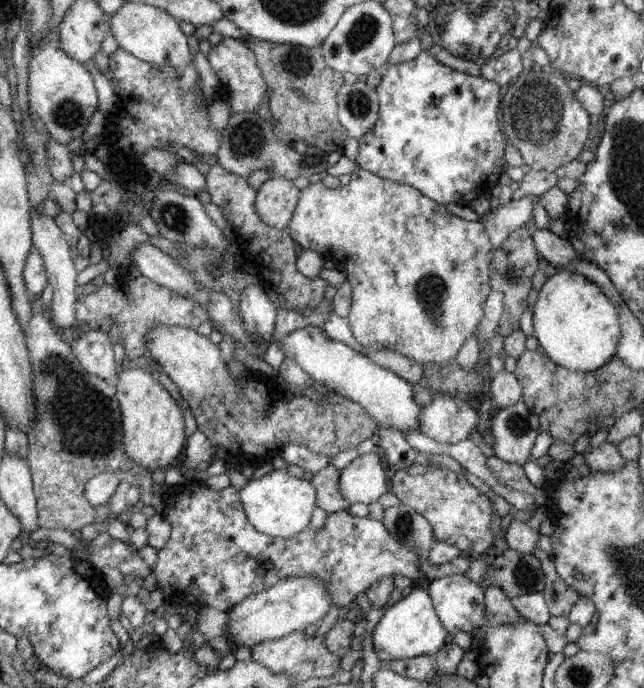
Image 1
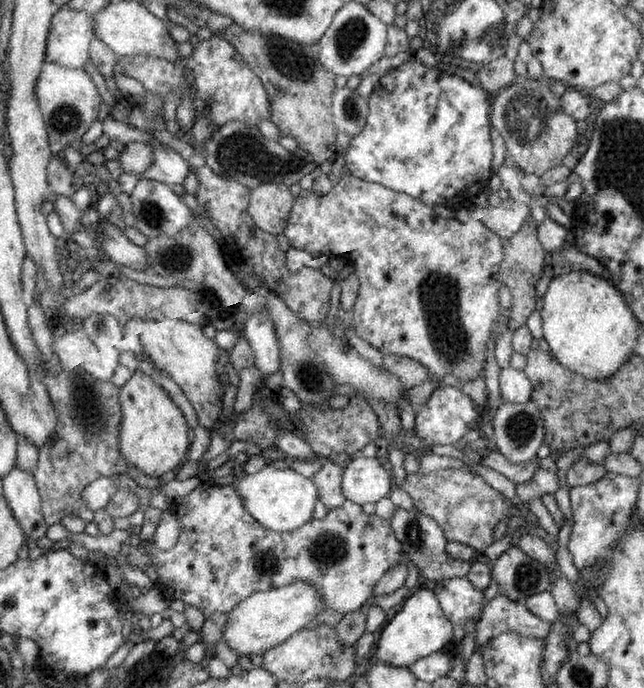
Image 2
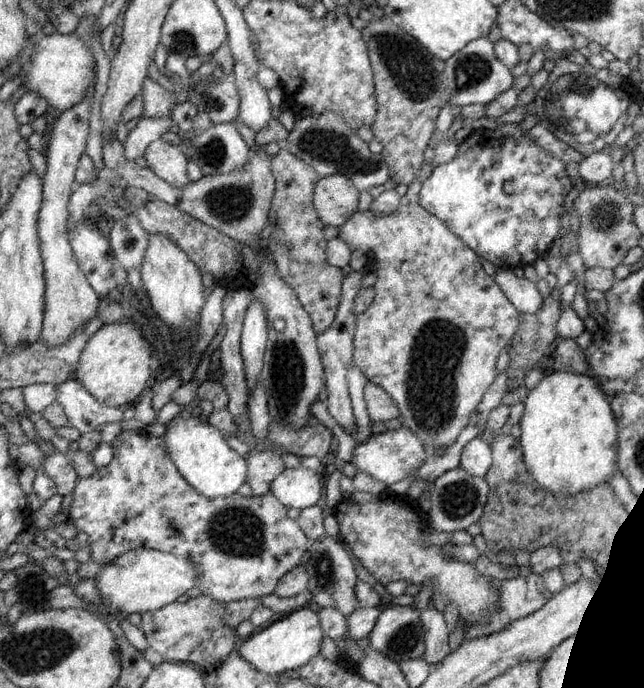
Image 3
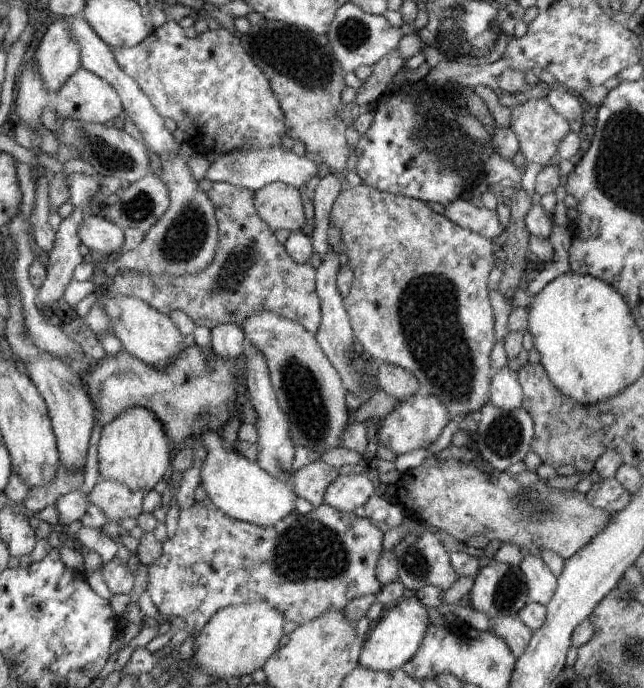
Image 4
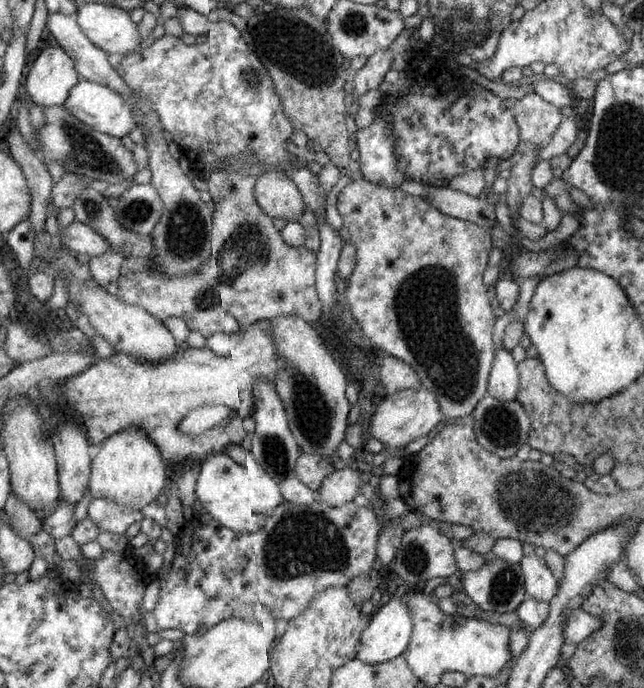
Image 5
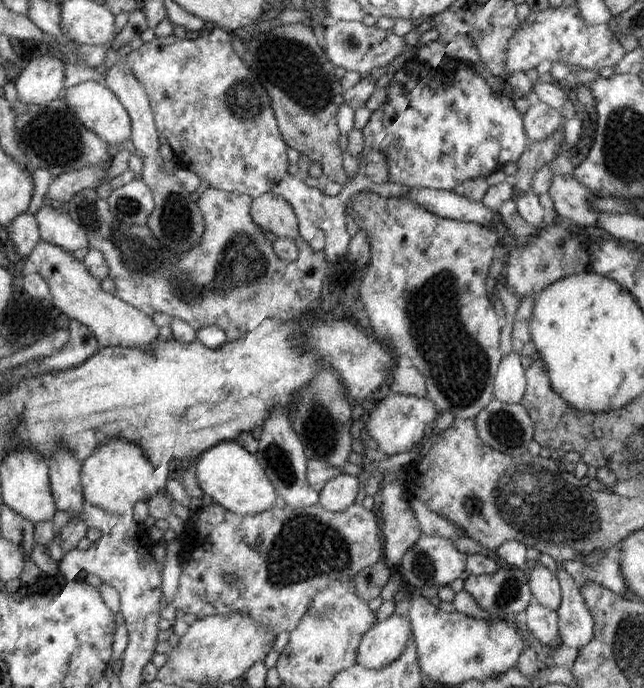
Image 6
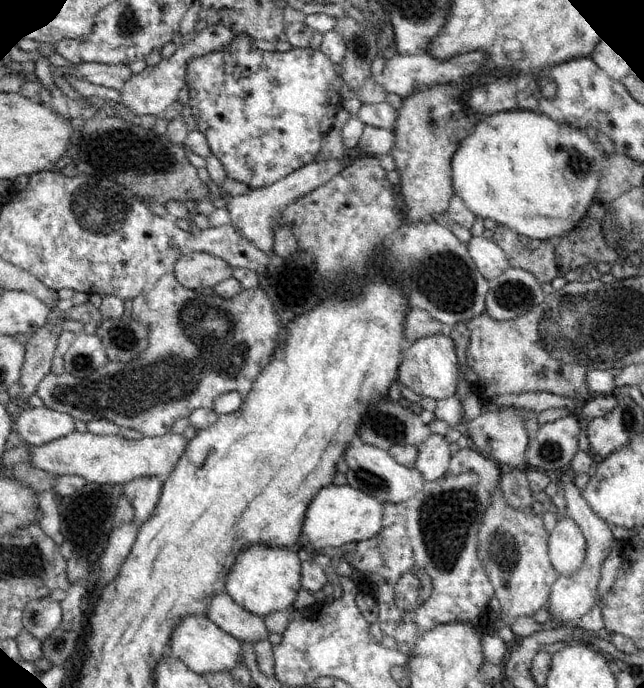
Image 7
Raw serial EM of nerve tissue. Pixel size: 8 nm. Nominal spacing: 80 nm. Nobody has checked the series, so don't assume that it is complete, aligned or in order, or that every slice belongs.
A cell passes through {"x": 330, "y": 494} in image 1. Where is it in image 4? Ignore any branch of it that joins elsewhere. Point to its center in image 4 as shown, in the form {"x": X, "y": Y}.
{"x": 311, "y": 482}

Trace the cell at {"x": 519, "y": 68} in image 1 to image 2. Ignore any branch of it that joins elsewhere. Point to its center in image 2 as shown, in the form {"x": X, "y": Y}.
{"x": 496, "y": 76}

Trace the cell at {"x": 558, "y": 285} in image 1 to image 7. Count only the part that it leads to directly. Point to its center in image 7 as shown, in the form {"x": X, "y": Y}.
{"x": 529, "y": 171}

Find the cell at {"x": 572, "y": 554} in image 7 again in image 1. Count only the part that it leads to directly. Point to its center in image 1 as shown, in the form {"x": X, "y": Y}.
{"x": 411, "y": 628}

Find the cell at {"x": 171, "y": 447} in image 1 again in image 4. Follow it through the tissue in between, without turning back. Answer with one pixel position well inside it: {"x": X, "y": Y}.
{"x": 135, "y": 449}

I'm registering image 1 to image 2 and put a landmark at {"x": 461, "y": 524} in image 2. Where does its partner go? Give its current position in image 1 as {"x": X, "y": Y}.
{"x": 453, "y": 527}

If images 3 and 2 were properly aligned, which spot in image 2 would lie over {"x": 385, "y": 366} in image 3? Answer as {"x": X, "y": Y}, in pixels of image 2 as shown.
{"x": 397, "y": 337}

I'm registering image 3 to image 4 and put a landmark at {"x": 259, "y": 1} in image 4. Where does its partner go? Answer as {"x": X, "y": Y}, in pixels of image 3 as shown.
{"x": 396, "y": 3}

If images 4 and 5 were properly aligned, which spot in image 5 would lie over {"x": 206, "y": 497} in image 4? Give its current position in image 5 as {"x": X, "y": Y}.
{"x": 207, "y": 507}

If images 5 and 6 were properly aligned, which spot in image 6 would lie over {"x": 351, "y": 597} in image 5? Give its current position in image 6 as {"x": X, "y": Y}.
{"x": 358, "y": 600}

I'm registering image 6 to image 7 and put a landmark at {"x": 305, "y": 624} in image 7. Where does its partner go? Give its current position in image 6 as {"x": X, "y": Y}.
{"x": 128, "y": 534}

